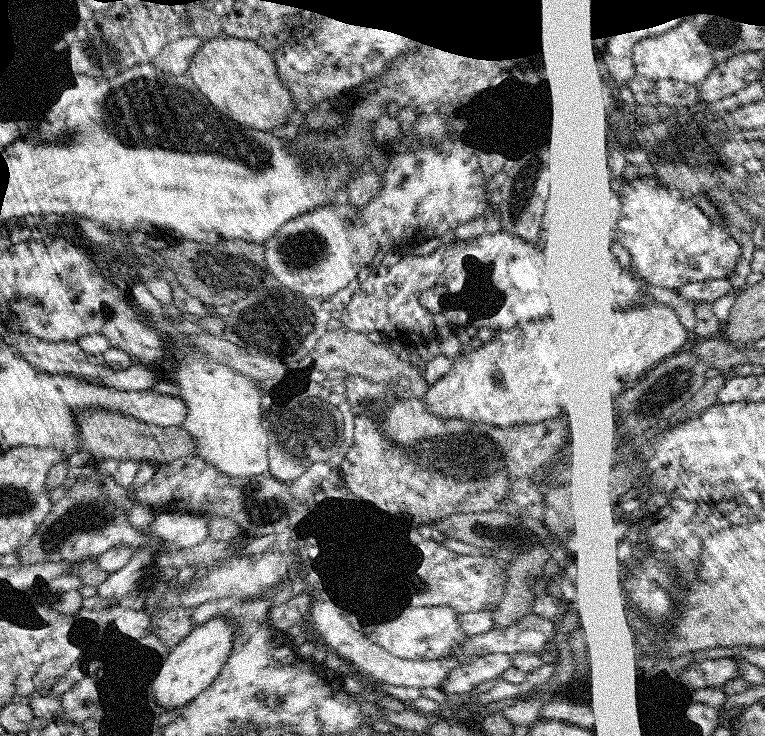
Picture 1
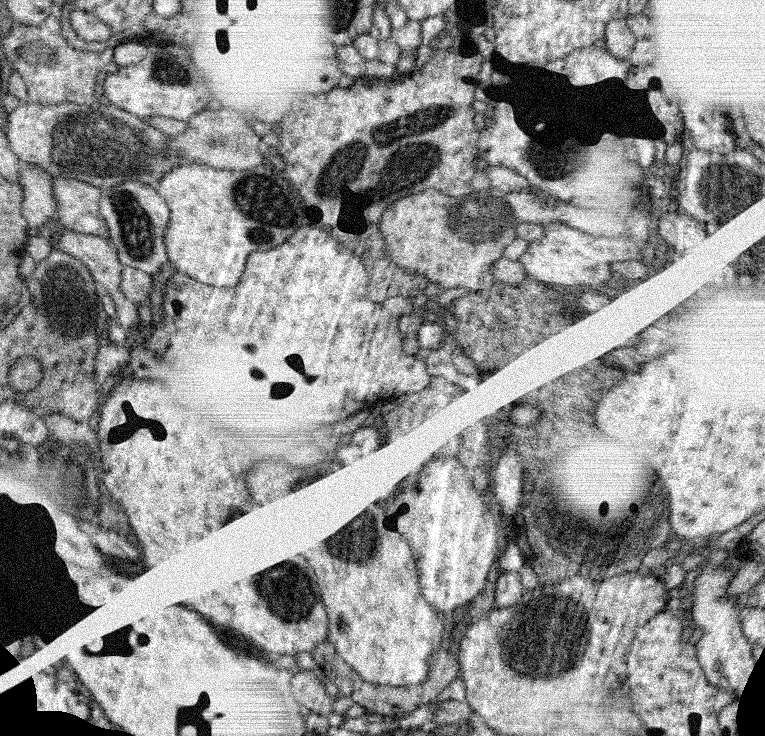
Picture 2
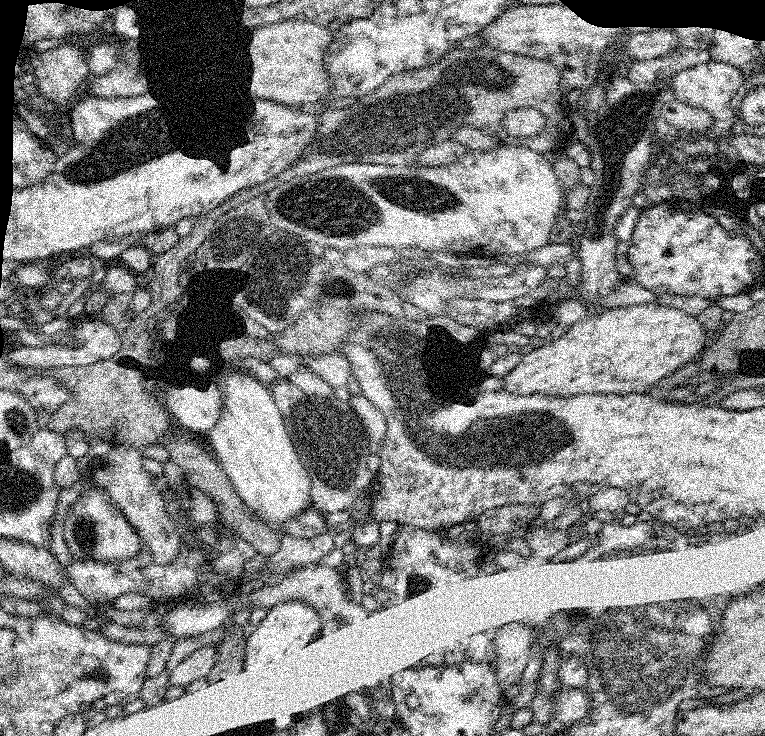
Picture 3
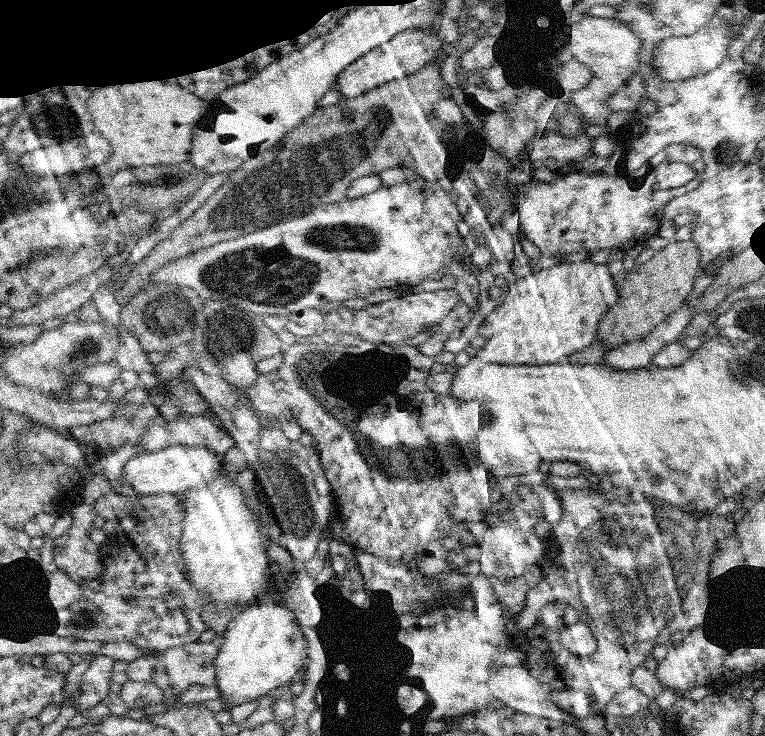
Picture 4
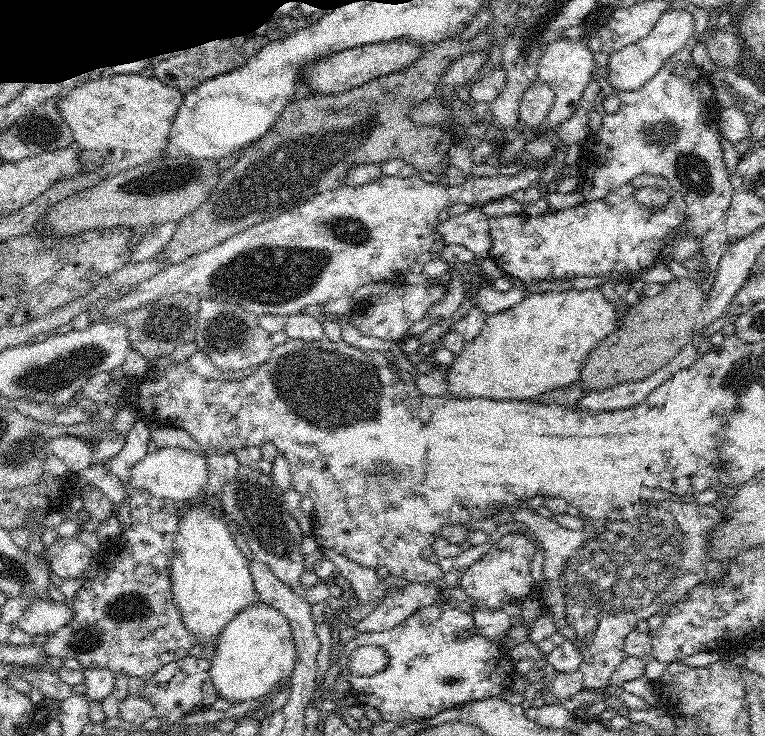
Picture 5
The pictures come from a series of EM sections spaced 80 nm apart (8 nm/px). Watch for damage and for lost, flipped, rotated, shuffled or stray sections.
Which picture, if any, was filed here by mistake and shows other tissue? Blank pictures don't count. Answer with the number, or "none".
2

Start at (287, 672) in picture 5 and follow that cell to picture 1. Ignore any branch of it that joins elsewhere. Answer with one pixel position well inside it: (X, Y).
(194, 664)

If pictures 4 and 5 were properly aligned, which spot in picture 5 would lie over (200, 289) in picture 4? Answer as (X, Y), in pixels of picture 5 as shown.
(201, 293)

